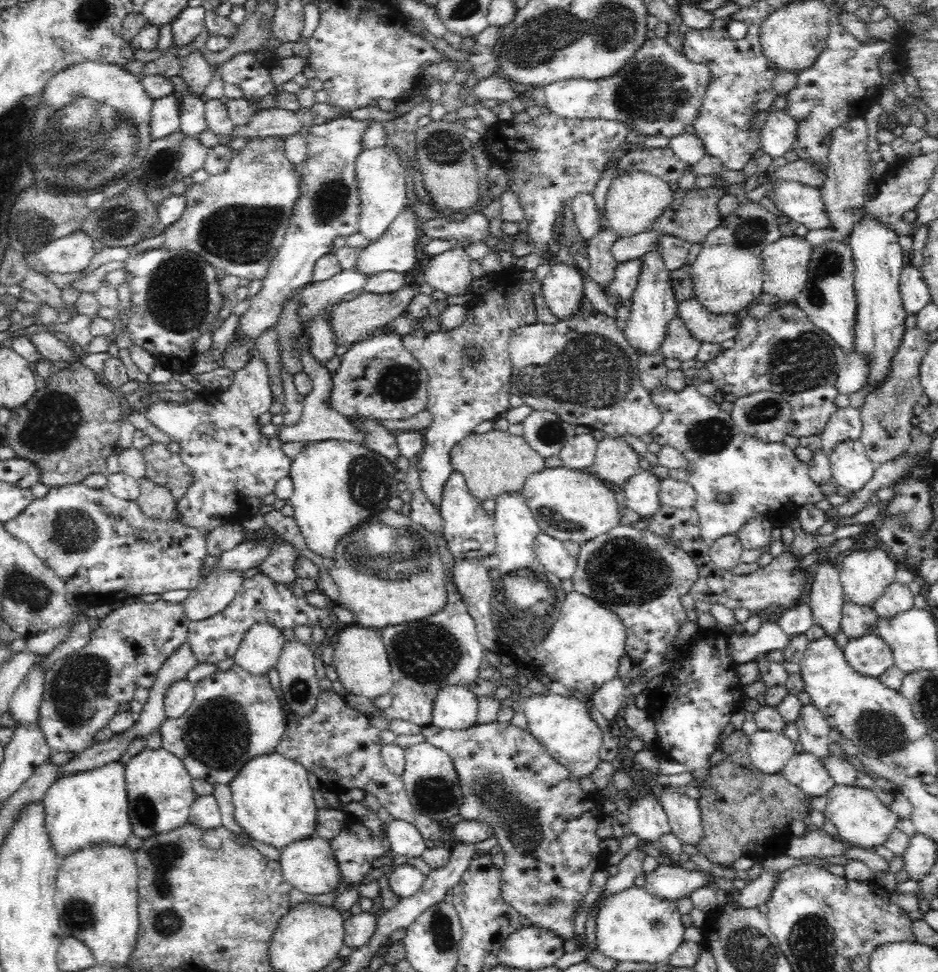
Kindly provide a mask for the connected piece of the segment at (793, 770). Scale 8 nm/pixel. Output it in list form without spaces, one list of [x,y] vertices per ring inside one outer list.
[[[803,752],[792,756],[781,773],[810,798],[826,795],[835,785],[824,763],[813,755]]]

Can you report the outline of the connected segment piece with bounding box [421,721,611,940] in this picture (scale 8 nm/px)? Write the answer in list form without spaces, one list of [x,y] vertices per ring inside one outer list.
[[[493,721],[458,731],[431,725],[422,727],[421,733],[425,742],[440,748],[454,761],[464,795],[458,815],[464,820],[486,822],[494,828],[493,835],[497,838],[505,860],[501,868],[501,895],[504,902],[514,907],[535,927],[554,932],[554,935],[564,940],[572,937],[578,939],[574,931],[574,918],[577,911],[581,910],[592,874],[600,868],[609,867],[607,860],[611,854],[608,850],[600,849],[600,841],[603,840],[599,833],[601,821],[598,818],[582,818],[584,814],[590,816],[590,812],[596,812],[596,804],[580,802],[588,792],[580,788],[579,779],[574,778],[564,765],[550,757],[546,748],[530,732],[507,722]]]

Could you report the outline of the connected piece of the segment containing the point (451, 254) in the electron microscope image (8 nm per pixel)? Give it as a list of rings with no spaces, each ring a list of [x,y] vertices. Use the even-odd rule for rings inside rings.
[[[457,247],[422,260],[419,270],[432,288],[448,296],[458,296],[466,293],[473,282],[472,261],[462,247]]]

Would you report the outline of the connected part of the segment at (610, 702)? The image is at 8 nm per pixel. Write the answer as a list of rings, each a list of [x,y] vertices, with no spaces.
[[[616,676],[613,680],[602,684],[590,699],[593,706],[608,721],[609,729],[612,728],[612,722],[618,716],[618,712],[622,712],[622,707],[625,706],[627,699],[624,695],[625,684],[619,676]]]

